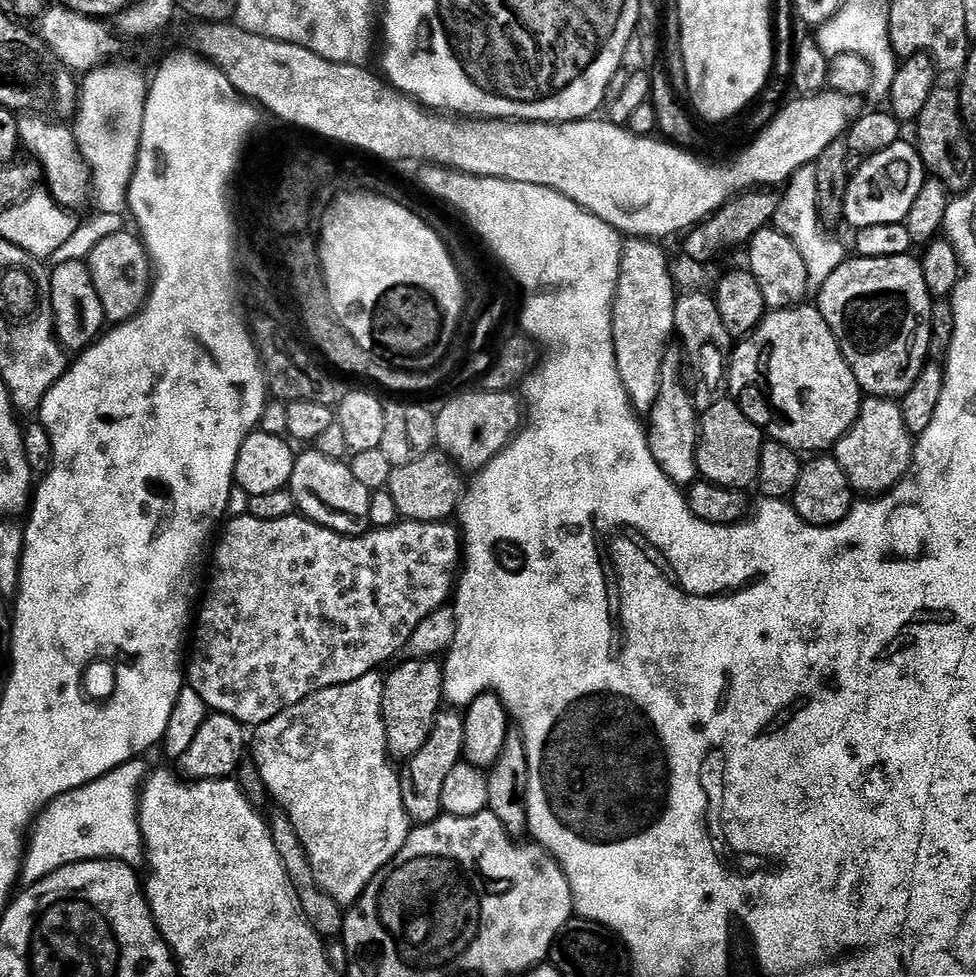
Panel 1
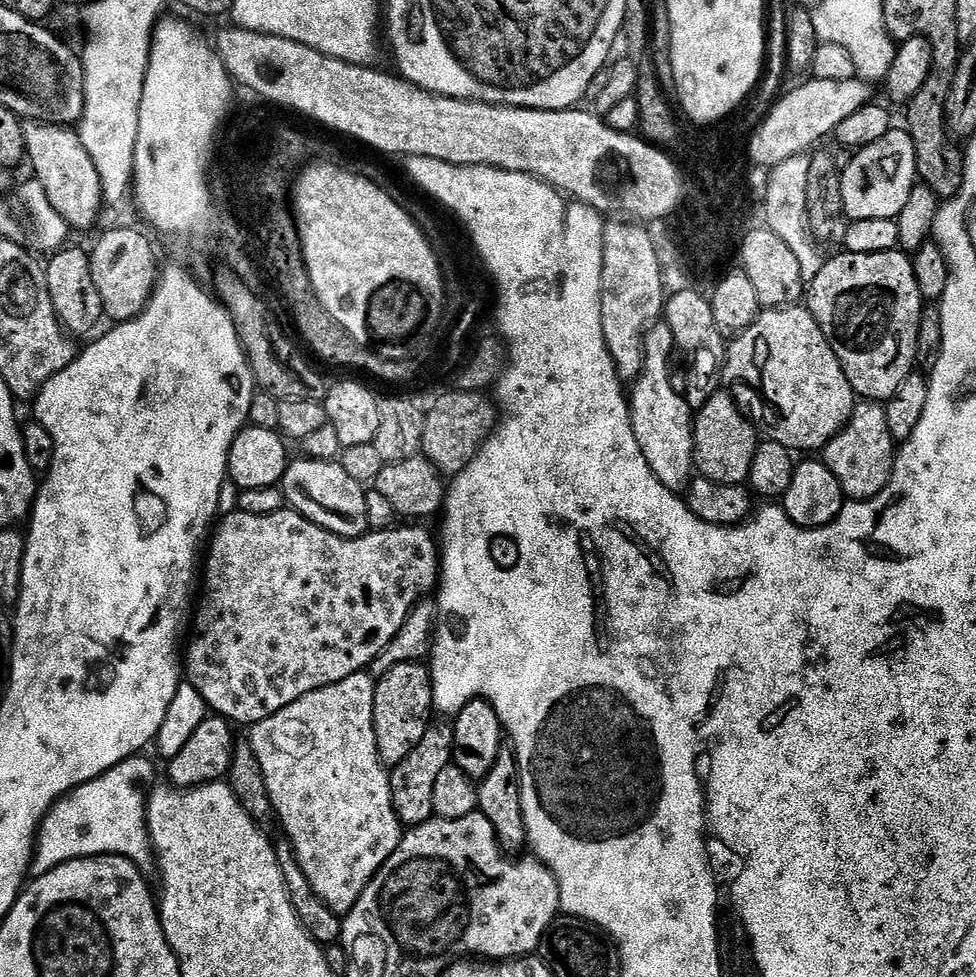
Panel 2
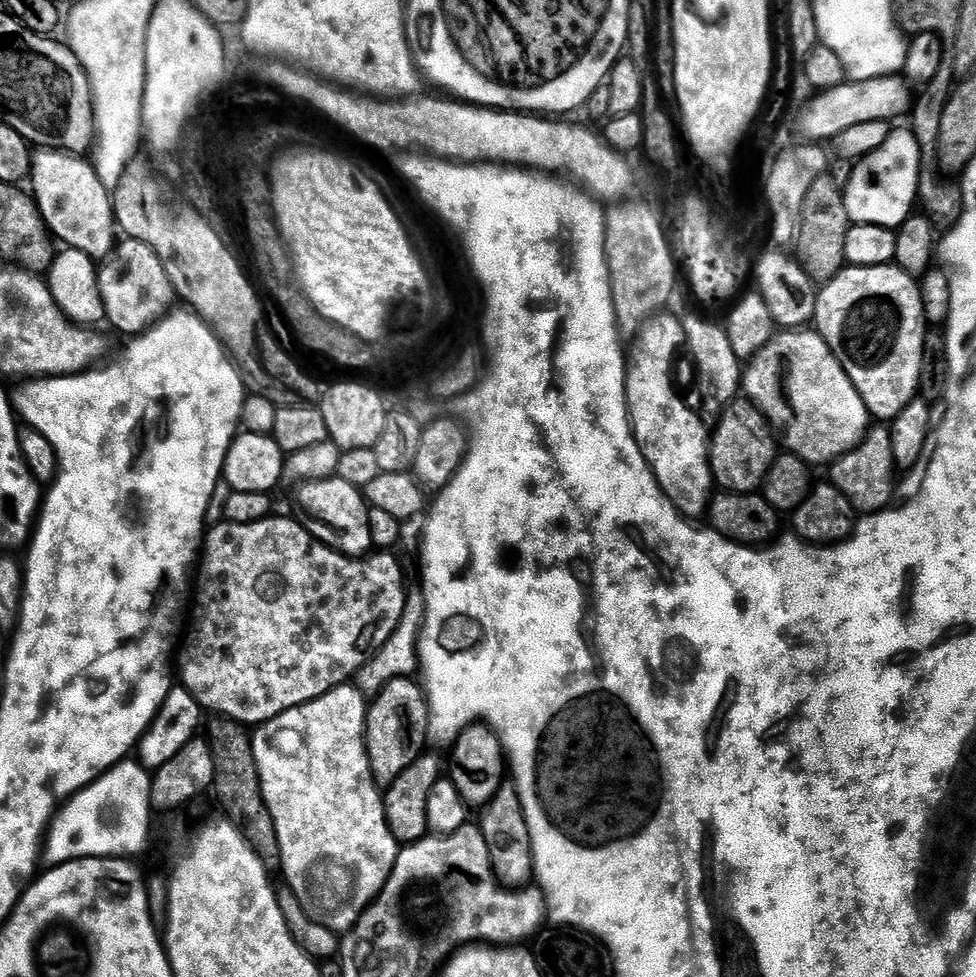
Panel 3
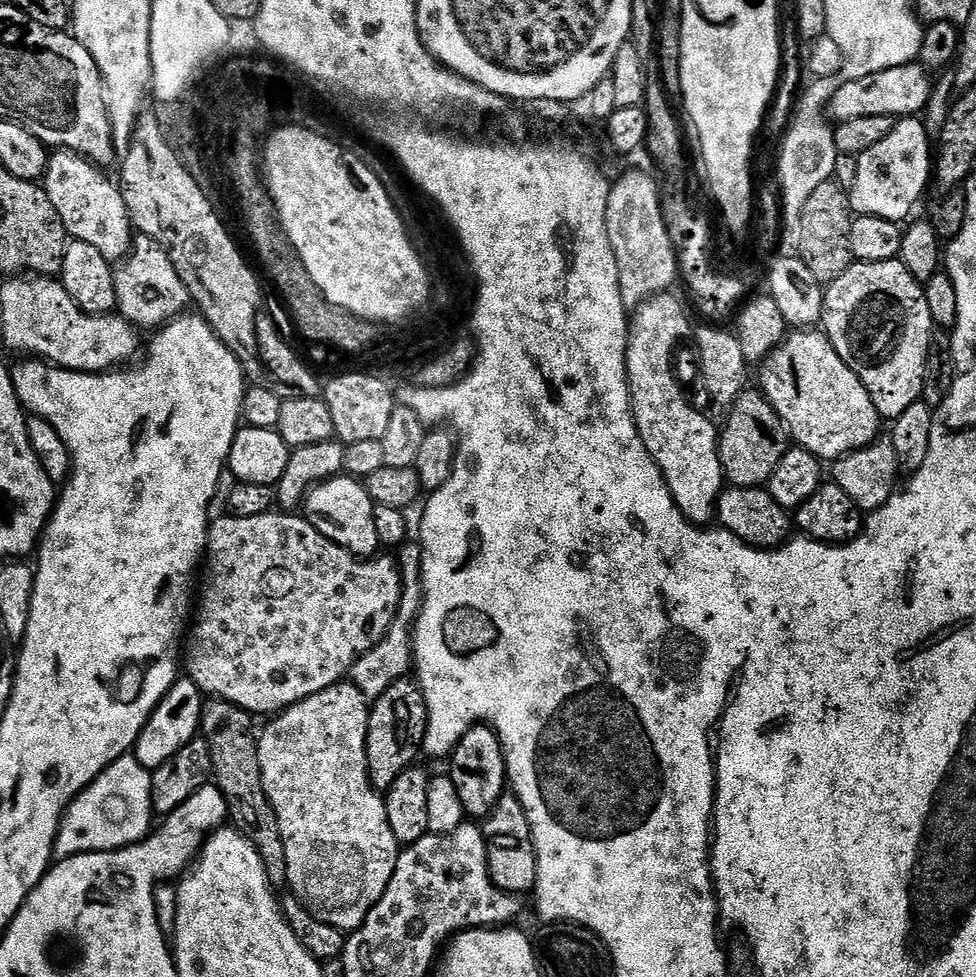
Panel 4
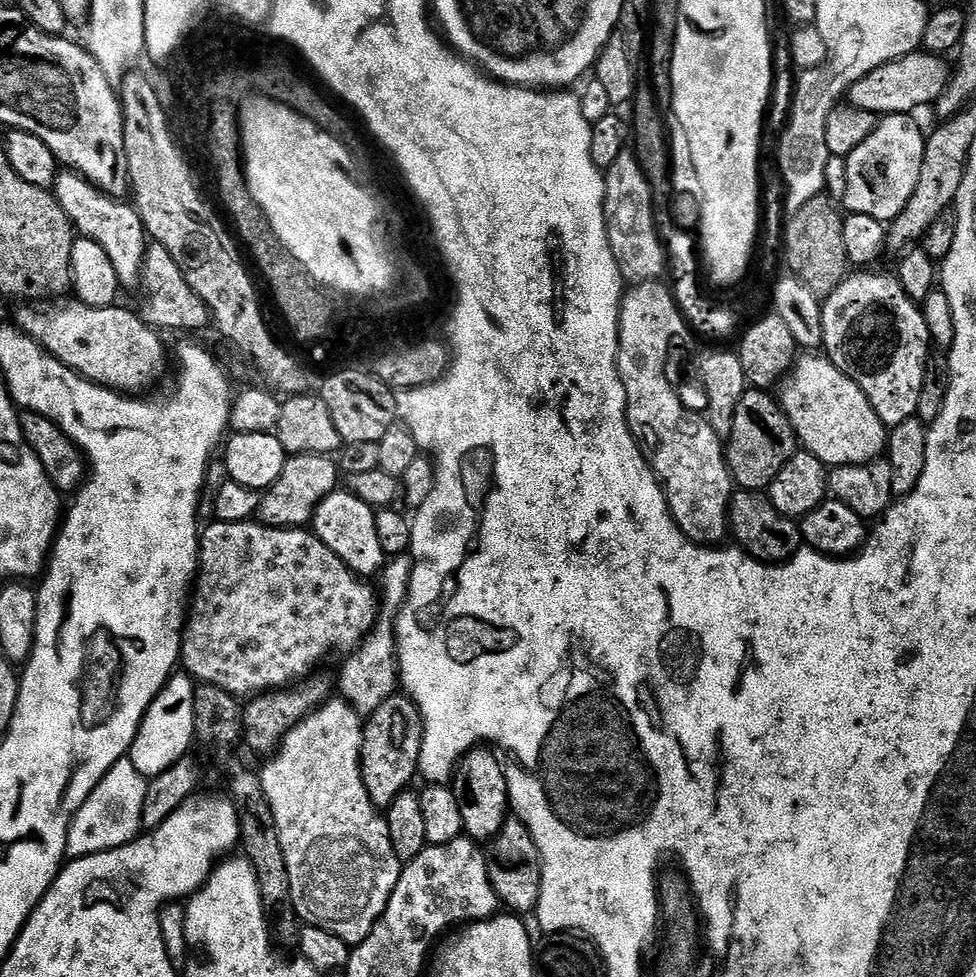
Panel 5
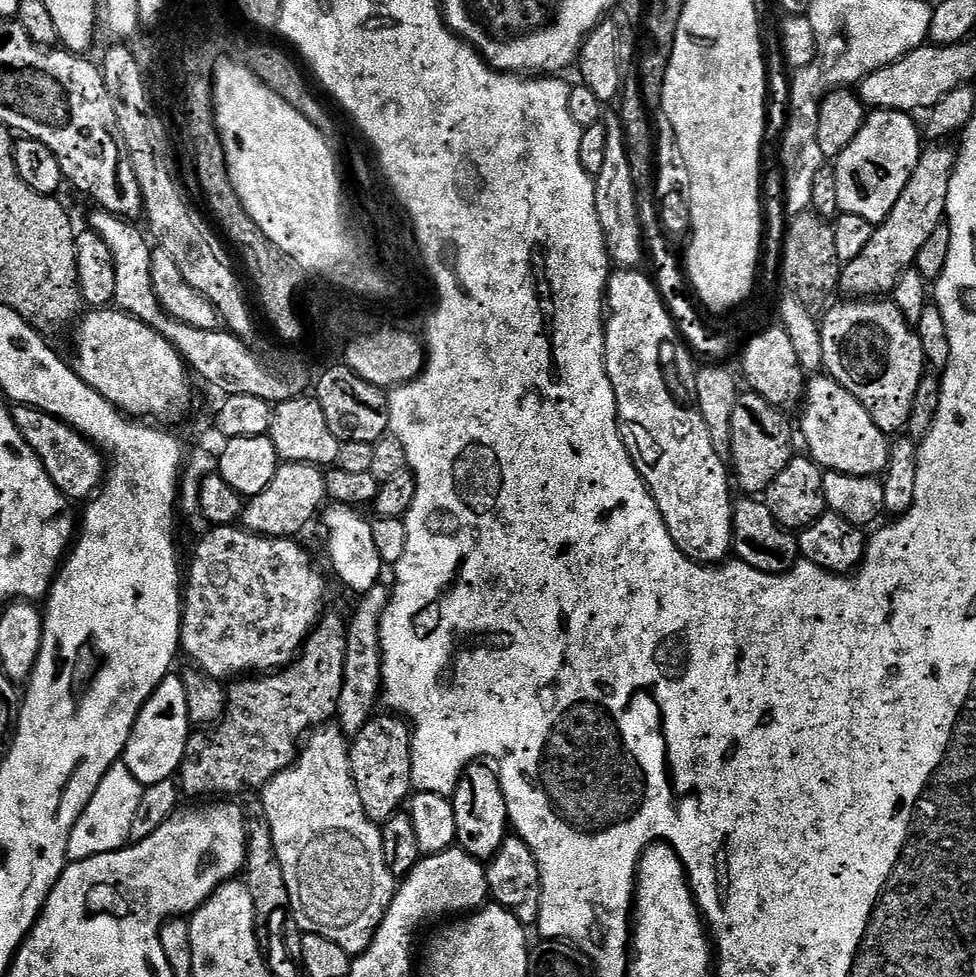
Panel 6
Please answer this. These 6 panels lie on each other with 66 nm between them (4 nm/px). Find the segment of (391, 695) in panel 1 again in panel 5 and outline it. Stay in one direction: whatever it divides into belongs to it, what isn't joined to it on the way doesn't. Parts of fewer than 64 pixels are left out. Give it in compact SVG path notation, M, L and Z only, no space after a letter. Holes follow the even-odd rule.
M395 694L382 702L378 710L374 710L367 717L364 725L364 737L362 738L362 750L360 751L360 769L362 778L366 782L366 790L370 794L372 803L377 809L386 810L409 787L412 779L417 779L420 767L420 751L422 750L422 738L424 737L424 723L420 717L420 711L414 701L409 700L403 694Z

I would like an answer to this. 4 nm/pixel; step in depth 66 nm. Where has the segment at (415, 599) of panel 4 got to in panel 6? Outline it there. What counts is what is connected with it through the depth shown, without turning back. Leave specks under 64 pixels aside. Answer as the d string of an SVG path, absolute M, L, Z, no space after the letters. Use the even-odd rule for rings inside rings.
M381 582L363 593L352 620L350 618L344 686L337 708L339 726L349 738L356 737L368 724L382 692L383 652L380 642L380 622L390 595L389 587L385 586L386 584Z

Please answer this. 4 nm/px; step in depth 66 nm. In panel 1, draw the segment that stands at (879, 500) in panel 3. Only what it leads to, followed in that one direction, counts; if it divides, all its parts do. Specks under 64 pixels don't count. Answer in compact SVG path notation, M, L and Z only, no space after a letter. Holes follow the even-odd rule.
M868 396L861 403L860 415L853 422L852 429L834 446L836 461L842 466L853 493L872 492L868 494L883 494L891 492L899 480L907 476L908 468L912 465L914 436L908 433L908 424L904 421L904 417L906 417L906 412L901 405L895 399L886 396Z

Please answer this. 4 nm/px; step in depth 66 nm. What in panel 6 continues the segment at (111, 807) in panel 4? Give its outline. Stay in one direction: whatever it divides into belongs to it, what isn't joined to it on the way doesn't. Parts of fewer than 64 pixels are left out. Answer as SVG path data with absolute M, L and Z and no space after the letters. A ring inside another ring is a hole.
M123 762L110 766L98 790L94 790L86 810L82 810L82 814L76 819L76 825L68 839L69 861L85 860L103 852L115 852L116 849L125 847L132 840L134 814L138 814L144 790L145 785L138 782L138 778Z

